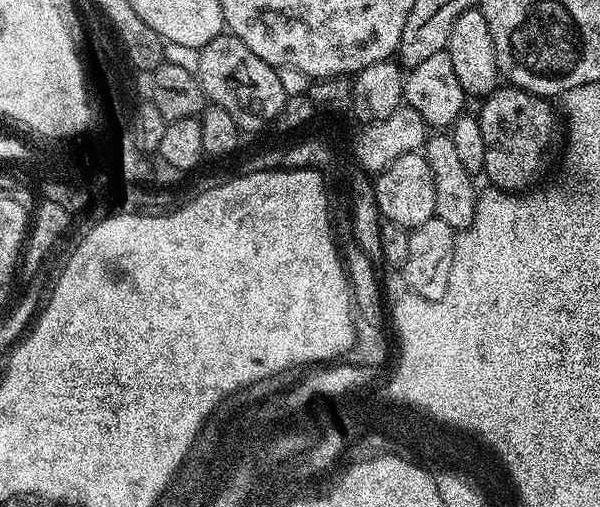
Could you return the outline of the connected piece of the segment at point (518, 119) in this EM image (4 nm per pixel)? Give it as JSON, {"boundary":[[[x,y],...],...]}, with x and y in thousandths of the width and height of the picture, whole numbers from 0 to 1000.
{"boundary":[[[847,166],[830,168],[800,203],[802,219],[793,219],[792,231],[798,260],[805,260],[805,343],[827,373],[873,377],[907,339],[908,302],[928,272],[928,249],[932,256],[932,225],[922,219],[922,205],[898,185]]]}

